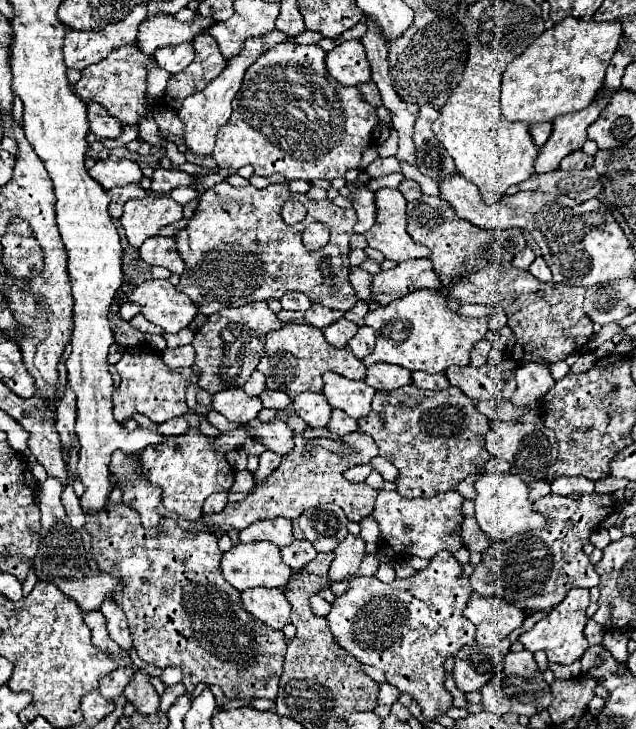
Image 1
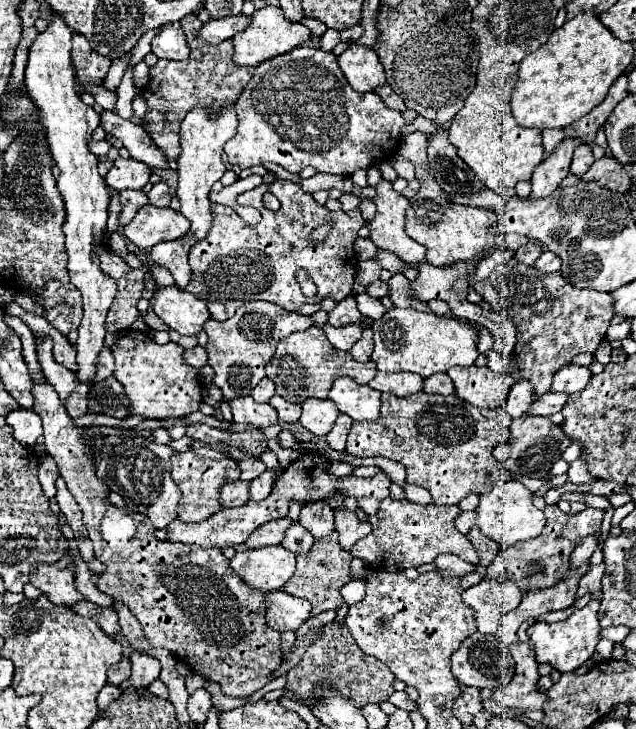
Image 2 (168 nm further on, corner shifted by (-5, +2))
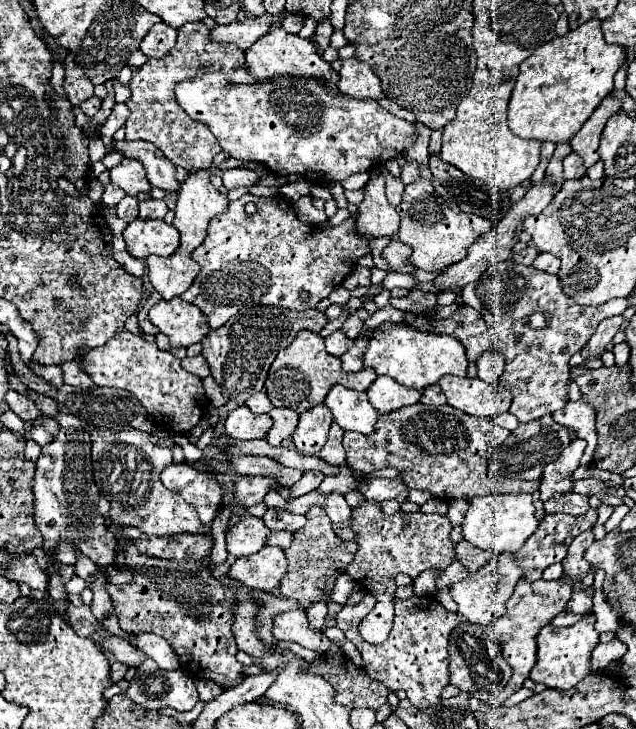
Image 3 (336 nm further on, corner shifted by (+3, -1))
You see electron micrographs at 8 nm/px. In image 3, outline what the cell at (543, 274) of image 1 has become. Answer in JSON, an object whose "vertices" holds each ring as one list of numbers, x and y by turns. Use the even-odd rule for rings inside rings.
{"vertices":[[538,254,536,262,532,264,536,270,542,270,542,272,548,272,548,274,558,274,560,270,560,260,552,254]]}

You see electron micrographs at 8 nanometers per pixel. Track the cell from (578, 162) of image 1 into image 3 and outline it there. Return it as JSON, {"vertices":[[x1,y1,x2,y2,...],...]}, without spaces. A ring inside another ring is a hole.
{"vertices":[[570,152,564,158,564,176,570,178,582,178,586,174,586,168,582,166,582,158,576,152]]}

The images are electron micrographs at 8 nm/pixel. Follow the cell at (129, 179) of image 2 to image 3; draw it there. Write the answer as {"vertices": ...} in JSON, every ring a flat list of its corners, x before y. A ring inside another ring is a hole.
{"vertices":[[124,158,116,168,110,170,112,184,122,188,126,194,140,194,140,192,150,192,152,184,146,178,146,170,138,160]]}

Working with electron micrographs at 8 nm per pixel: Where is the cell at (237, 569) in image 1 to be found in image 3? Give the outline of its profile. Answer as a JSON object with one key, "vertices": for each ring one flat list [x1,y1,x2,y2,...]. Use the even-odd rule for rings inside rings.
{"vertices":[[264,546,252,556,238,558,230,568,230,578,248,588,272,592,286,574,286,556,276,546]]}

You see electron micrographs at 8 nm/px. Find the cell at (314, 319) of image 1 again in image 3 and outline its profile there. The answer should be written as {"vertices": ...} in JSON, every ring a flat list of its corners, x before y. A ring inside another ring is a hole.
{"vertices":[[364,308,356,310,352,316,346,318,346,322,344,322,344,326,342,326,342,332,344,332,348,338,352,338,352,340,360,338,360,336,364,334,364,320,366,320,368,316,370,316,370,314,368,314]]}

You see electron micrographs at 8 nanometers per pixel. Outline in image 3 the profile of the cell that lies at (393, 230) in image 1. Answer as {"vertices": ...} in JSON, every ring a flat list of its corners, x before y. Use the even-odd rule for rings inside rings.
{"vertices":[[370,178,364,186,364,200,358,206,356,226,360,234,380,238,398,232,398,212,386,200,384,178]]}

